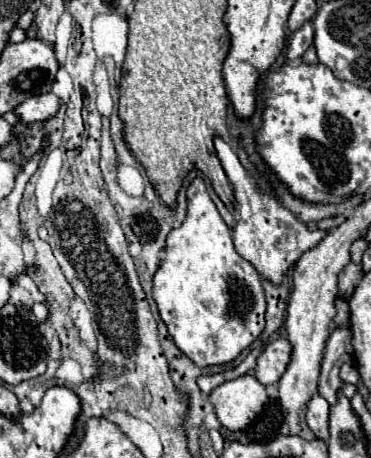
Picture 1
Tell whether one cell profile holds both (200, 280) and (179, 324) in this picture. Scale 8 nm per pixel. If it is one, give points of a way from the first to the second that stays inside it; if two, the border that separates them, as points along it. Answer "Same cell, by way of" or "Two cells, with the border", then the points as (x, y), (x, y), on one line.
Same cell, by way of (182, 308)

